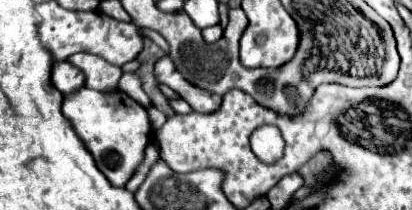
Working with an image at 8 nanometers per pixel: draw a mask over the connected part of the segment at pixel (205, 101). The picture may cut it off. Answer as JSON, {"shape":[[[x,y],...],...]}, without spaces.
{"shape":[[[172,63],[172,67],[168,69],[168,73],[170,73],[170,75],[168,75],[166,85],[170,85],[182,99],[186,99],[188,105],[190,105],[194,111],[212,113],[212,111],[216,111],[216,109],[220,107],[220,101],[222,101],[220,95],[210,93],[210,91],[204,91],[204,89],[198,89],[198,87],[194,87],[192,83],[188,83],[188,81],[180,75],[180,71],[174,67],[174,63]]]}

